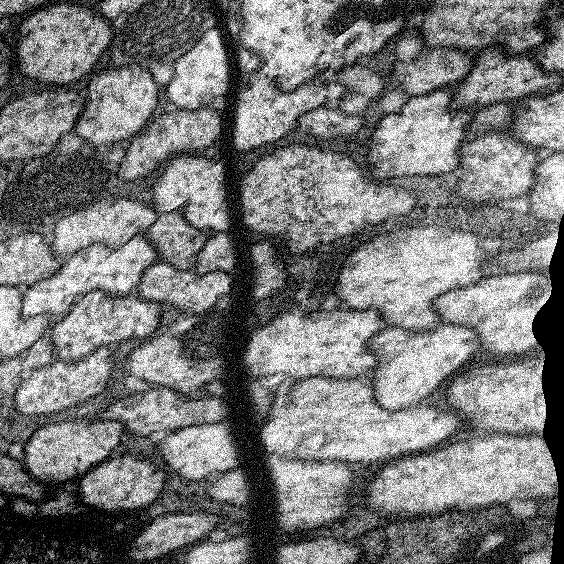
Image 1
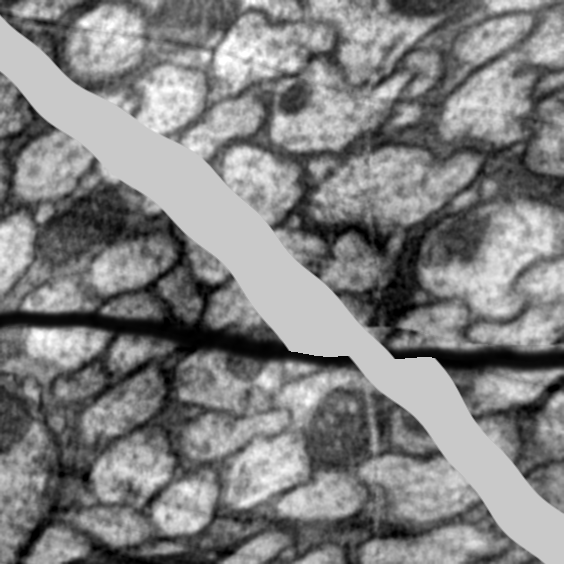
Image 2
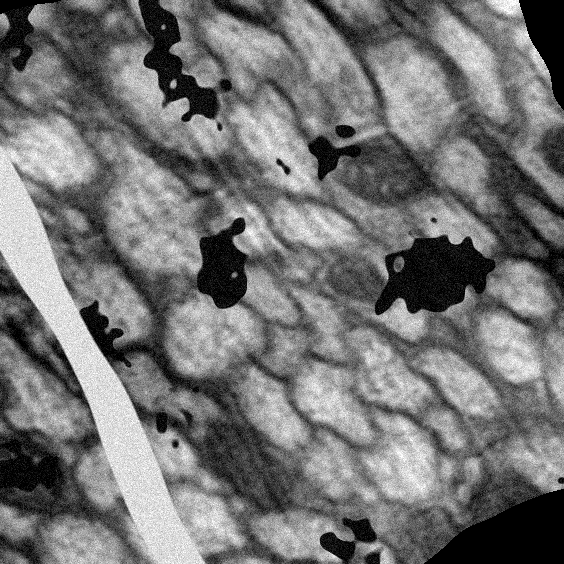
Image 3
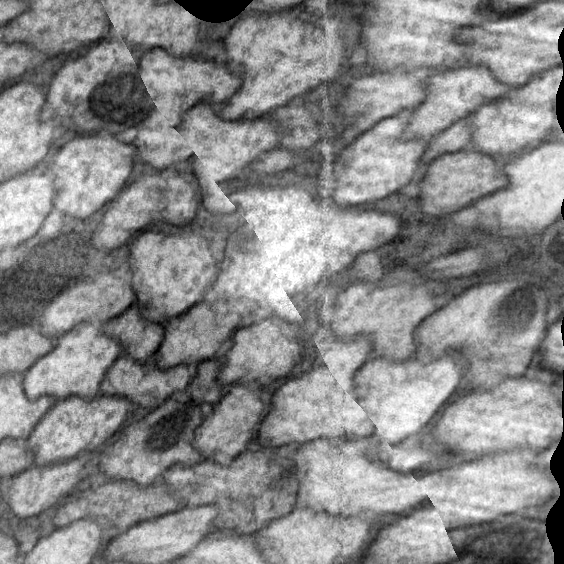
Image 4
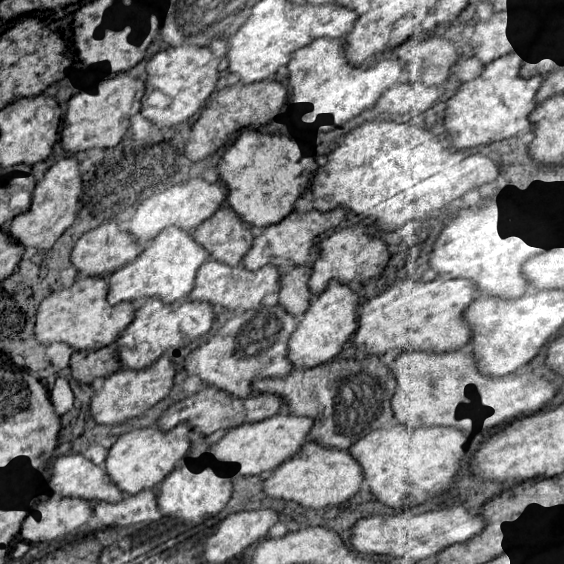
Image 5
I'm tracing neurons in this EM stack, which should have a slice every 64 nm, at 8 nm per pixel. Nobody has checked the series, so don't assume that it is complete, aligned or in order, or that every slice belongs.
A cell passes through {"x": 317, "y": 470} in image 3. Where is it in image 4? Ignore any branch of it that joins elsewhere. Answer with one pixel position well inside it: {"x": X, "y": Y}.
{"x": 12, "y": 354}

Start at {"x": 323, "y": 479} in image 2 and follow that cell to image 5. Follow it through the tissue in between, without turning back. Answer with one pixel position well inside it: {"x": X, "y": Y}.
{"x": 315, "y": 478}

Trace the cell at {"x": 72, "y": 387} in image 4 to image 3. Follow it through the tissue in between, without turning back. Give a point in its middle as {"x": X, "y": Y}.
{"x": 328, "y": 393}

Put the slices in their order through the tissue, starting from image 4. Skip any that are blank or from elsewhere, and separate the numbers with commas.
4, 5, 1, 3, 2

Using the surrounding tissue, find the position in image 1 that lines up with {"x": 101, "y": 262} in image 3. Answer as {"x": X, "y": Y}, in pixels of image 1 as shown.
{"x": 300, "y": 128}

